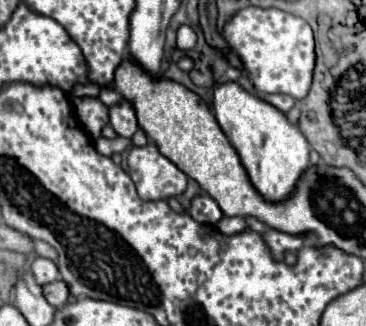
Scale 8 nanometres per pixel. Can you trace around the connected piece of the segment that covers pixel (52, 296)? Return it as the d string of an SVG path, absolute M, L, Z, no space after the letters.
M62 280L54 282L54 284L46 284L44 286L44 296L54 308L62 308L68 302L68 298L70 298L68 288L66 288L66 284Z

